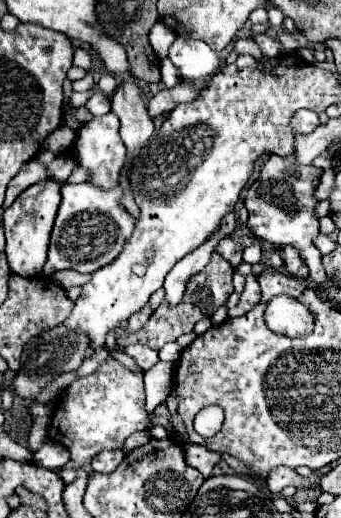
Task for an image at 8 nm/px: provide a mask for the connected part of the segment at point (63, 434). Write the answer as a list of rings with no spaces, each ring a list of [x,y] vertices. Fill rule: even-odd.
[[[115,358],[103,362],[93,374],[75,380],[65,388],[55,404],[49,438],[71,452],[75,466],[87,464],[101,450],[113,450],[123,446],[125,438],[137,430],[151,426],[151,416],[145,410],[143,376],[129,372]]]

